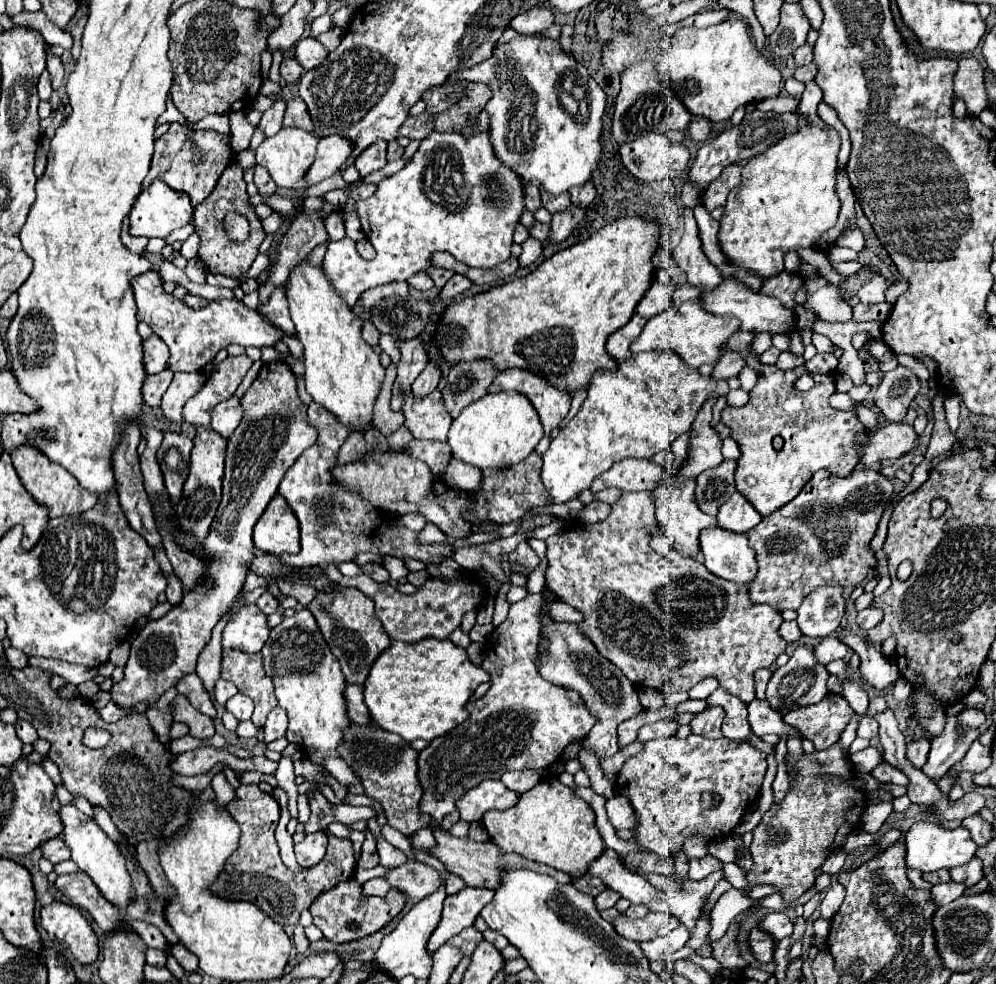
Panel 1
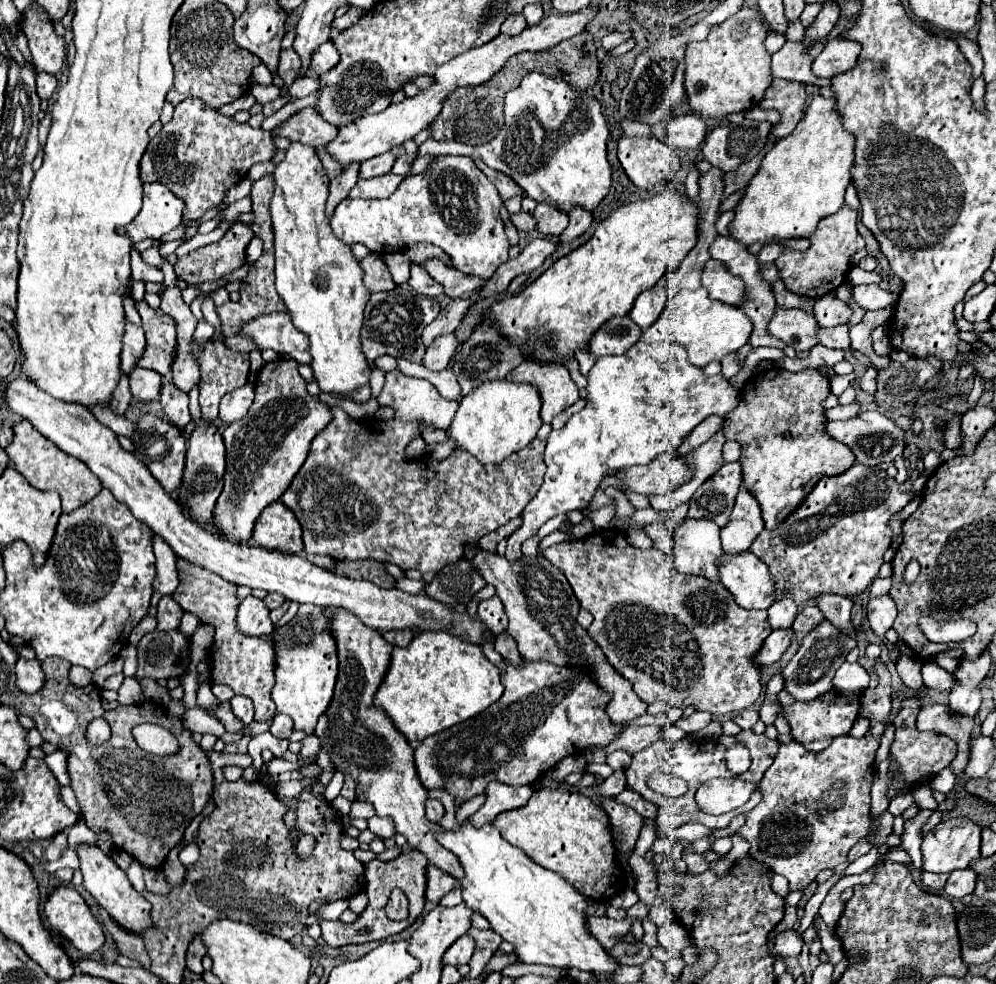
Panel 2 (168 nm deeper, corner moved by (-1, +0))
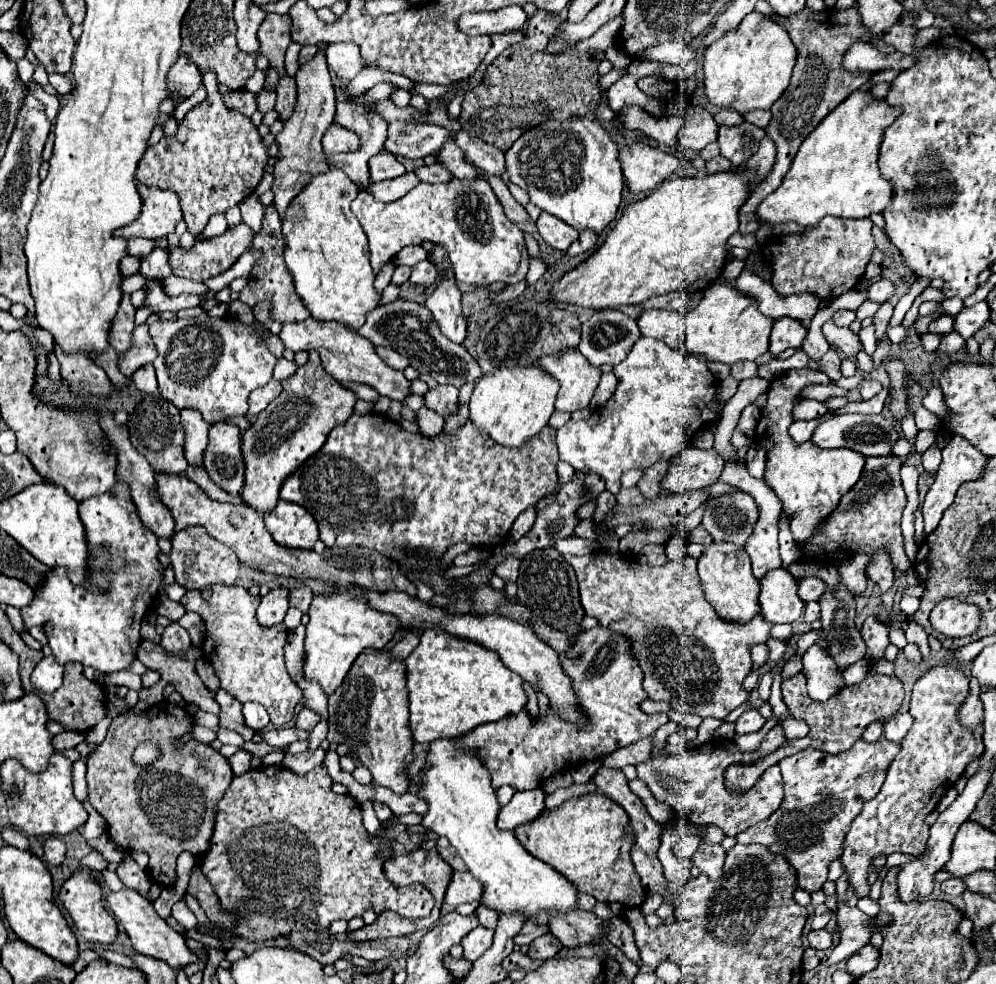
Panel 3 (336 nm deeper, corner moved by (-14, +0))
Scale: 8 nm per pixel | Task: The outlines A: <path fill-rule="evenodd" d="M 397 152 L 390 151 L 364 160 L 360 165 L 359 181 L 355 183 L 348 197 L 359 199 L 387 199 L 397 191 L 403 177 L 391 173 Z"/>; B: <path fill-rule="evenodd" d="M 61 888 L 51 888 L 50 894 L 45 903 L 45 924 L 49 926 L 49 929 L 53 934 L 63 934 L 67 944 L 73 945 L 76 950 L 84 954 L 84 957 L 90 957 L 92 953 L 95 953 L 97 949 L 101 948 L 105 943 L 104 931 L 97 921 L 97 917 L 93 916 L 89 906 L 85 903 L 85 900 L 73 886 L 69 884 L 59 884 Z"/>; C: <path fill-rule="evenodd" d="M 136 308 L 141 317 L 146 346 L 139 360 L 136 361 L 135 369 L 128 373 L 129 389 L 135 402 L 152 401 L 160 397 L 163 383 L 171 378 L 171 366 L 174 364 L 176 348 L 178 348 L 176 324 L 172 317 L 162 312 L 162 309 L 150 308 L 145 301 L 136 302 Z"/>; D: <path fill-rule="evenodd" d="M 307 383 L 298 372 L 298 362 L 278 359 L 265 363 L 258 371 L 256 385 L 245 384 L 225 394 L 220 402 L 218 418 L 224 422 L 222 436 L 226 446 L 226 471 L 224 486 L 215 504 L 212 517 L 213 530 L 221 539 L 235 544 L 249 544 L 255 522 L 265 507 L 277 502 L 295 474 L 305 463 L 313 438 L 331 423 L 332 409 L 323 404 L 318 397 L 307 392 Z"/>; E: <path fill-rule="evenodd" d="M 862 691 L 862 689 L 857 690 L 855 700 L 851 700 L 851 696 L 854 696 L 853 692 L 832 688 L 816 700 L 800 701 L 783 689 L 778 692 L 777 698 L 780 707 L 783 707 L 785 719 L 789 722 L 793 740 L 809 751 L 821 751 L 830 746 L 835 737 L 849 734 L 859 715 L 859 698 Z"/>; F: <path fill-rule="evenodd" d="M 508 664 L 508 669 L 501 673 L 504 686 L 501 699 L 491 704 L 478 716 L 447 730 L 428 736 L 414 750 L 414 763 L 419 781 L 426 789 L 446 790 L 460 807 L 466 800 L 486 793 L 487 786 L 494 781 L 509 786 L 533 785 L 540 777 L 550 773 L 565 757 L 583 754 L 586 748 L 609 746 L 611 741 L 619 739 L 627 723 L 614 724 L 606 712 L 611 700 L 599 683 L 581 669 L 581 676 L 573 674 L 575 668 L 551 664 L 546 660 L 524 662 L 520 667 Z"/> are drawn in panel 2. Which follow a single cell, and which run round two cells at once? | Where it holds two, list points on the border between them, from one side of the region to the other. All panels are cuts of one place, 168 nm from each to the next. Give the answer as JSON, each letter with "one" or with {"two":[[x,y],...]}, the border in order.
{"A":{"two":[[390,173],[370,178],[360,178]]},"B":"one","C":{"two":[[136,367],[139,366],[157,371],[165,379]]},"D":{"two":[[254,385],[254,399],[245,415],[225,426]]},"E":"one","F":"one"}

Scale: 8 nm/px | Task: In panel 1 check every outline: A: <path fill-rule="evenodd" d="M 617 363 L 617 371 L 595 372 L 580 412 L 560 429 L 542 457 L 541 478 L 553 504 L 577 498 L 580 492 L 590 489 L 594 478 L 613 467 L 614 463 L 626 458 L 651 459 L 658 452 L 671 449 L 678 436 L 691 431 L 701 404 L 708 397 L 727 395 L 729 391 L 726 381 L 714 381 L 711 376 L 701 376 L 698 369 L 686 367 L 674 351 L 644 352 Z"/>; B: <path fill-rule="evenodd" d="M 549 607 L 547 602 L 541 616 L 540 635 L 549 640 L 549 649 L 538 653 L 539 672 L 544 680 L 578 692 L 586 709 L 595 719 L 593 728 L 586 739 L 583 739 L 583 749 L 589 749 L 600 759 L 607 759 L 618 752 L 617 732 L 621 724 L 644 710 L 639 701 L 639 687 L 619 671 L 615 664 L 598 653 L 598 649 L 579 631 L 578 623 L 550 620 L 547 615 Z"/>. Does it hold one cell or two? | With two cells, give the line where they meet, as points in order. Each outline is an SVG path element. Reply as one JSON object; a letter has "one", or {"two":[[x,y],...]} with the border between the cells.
{"A":"one","B":"one"}

